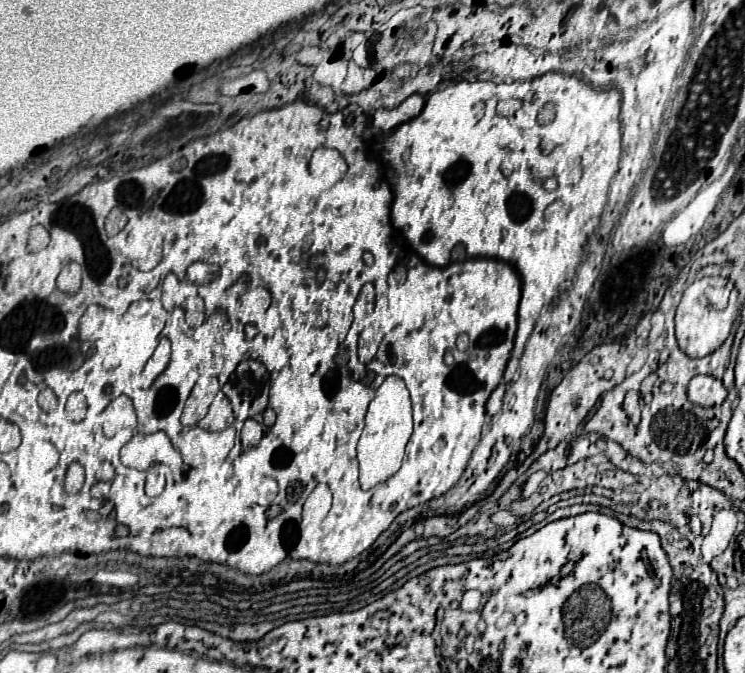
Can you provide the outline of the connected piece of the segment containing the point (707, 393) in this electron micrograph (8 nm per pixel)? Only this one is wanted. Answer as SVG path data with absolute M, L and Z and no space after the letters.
M697 375L689 381L687 395L689 395L689 401L695 405L713 407L713 405L721 405L725 401L727 389L719 379L711 377L711 375Z

